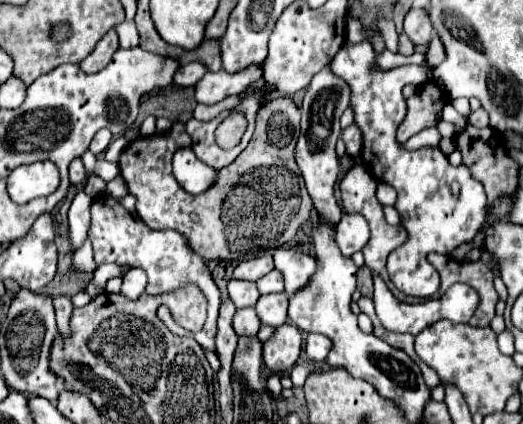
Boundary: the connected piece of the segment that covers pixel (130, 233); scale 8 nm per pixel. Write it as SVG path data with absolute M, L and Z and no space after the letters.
M102 194L94 198L92 202L92 226L88 232L88 238L92 240L94 246L94 260L96 264L120 264L128 268L140 268L148 276L148 294L160 294L166 290L176 288L178 284L184 282L196 282L206 298L208 298L208 318L206 324L200 332L192 334L194 340L202 348L208 348L214 352L214 336L216 336L216 318L218 318L218 308L220 308L220 290L216 282L212 280L212 274L206 266L206 262L196 256L186 242L186 236L180 234L178 230L152 230L148 228L138 216L126 212L114 198L108 194Z

